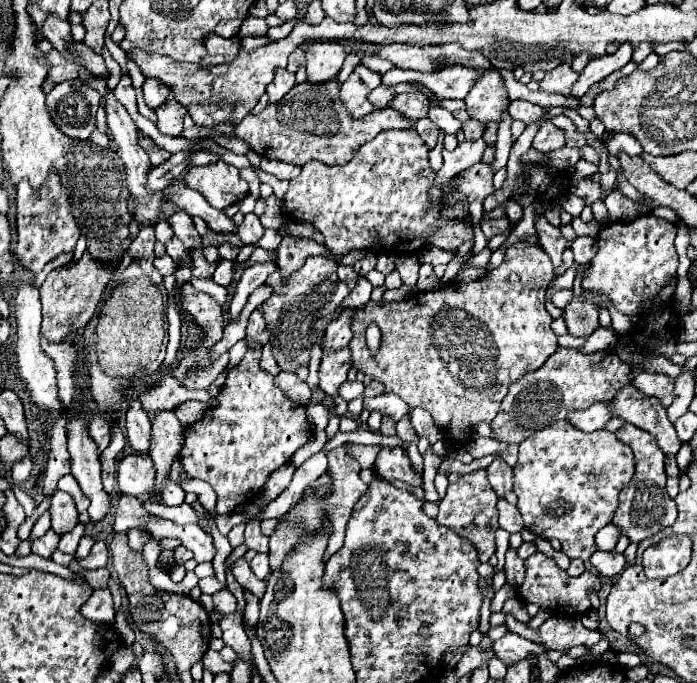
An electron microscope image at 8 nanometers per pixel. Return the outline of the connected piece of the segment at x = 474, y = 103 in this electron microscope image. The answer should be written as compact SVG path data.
M485 71L481 79L473 85L469 95L465 97L467 113L485 125L491 121L499 123L509 103L511 101L509 101L507 89L497 71Z

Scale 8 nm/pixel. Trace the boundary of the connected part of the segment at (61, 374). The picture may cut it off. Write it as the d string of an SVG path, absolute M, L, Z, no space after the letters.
M41 335L41 349L55 363L59 403L63 403L65 407L73 407L73 397L77 391L77 381L75 381L77 349L71 343L45 343L43 335Z

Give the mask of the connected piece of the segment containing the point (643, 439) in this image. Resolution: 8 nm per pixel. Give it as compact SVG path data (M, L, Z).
M625 423L615 435L619 441L631 447L635 455L635 475L619 493L619 509L615 511L613 523L633 543L639 543L643 539L649 539L653 533L663 531L667 525L673 525L673 519L677 519L677 507L665 491L665 455L655 443L655 439L639 427L633 427L631 423Z

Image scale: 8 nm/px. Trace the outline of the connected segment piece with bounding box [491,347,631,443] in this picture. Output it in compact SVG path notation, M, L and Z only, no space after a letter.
M559 347L537 371L523 375L509 387L497 417L491 421L493 439L503 443L521 443L535 431L567 417L573 409L587 409L593 403L613 399L613 395L631 383L631 367L621 363L613 351L583 355L577 349Z

